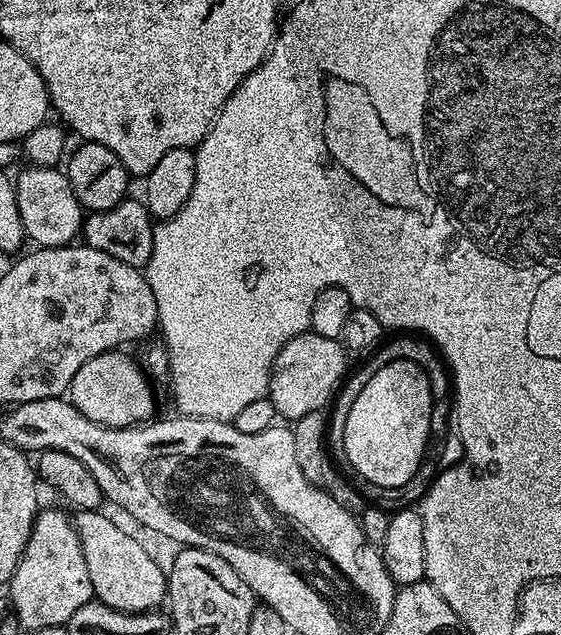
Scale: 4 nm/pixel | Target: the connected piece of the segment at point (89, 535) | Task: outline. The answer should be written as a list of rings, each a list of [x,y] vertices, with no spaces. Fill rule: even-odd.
[[[80,510],[74,515],[73,521],[77,536],[81,540],[81,552],[85,552],[85,569],[89,572],[89,584],[93,584],[93,592],[98,601],[126,614],[146,614],[148,610],[164,605],[167,597],[167,575],[153,564],[152,559],[136,541],[112,525],[112,521],[107,520],[99,510]]]

